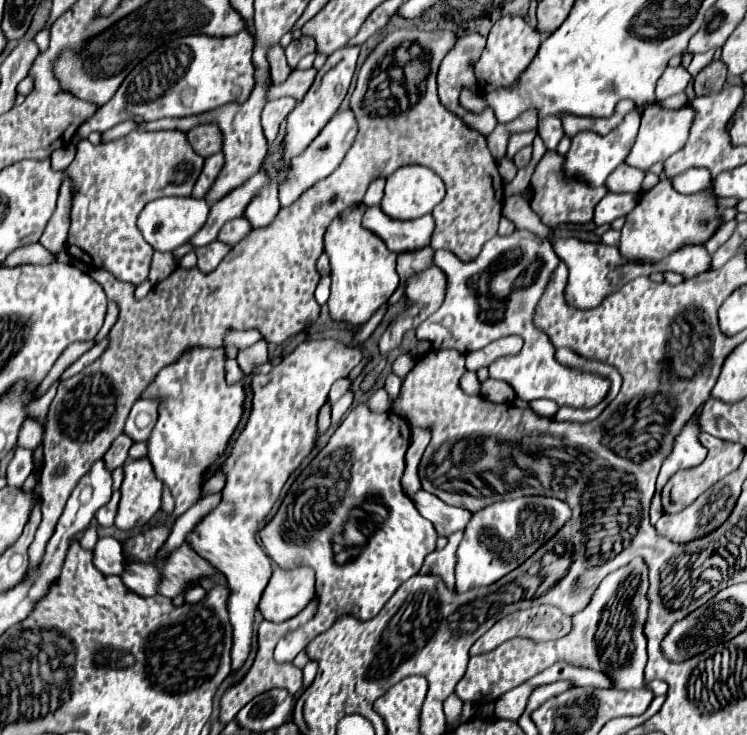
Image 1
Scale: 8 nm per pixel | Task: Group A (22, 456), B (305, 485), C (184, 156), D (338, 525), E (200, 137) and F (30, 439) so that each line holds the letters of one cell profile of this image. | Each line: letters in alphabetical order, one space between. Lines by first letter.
A
B D
C
E
F

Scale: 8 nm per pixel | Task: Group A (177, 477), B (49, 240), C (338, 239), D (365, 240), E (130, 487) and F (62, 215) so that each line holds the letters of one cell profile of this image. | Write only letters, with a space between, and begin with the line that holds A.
A
B F
C D
E

